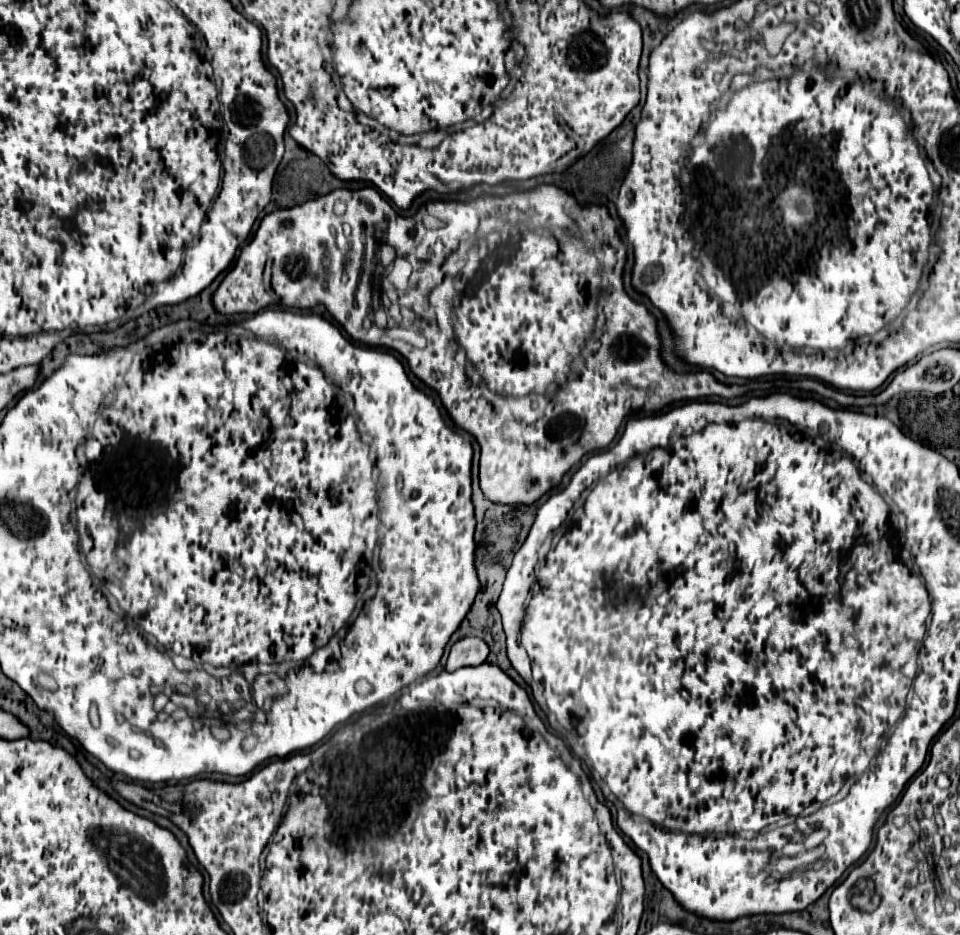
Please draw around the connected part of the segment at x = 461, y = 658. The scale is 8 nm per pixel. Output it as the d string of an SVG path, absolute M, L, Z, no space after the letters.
M466 636L466 638L460 638L458 642L452 644L446 670L454 672L464 666L478 666L478 664L486 662L486 658L488 658L486 642L476 636Z

